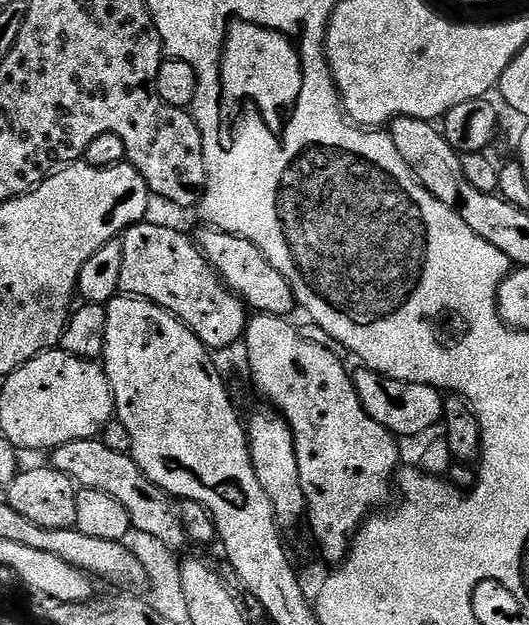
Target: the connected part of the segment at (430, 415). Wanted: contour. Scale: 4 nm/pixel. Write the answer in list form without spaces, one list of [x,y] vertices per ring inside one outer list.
[[[359,368],[359,373],[353,374],[352,380],[360,403],[376,423],[380,423],[389,433],[398,437],[417,435],[428,427],[438,425],[442,421],[444,397],[439,390],[431,385],[421,385],[411,381],[393,381],[390,377],[381,377],[371,369]]]

